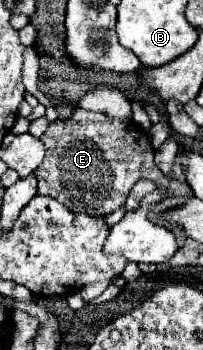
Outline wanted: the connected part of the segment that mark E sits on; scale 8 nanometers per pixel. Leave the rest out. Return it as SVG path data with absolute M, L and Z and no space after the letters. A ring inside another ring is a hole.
M77 106L69 120L51 122L45 134L41 136L41 140L47 152L45 152L45 160L35 170L35 176L39 180L37 194L57 198L63 206L67 206L73 212L87 212L93 216L101 216L101 214L105 216L105 214L115 212L117 208L125 204L133 184L139 178L155 180L157 186L169 186L169 182L165 180L165 174L161 174L157 164L153 162L155 150L149 144L147 132L139 130L131 120L117 120L103 112L91 112L91 110L83 110Z

